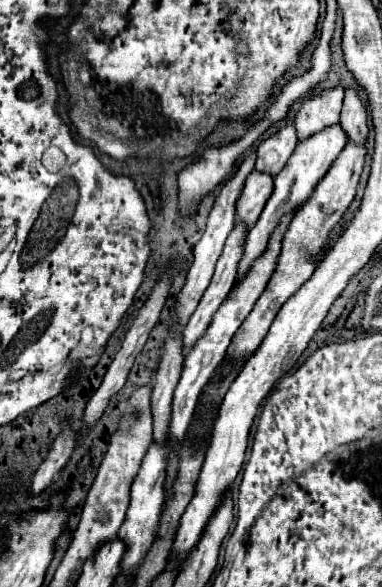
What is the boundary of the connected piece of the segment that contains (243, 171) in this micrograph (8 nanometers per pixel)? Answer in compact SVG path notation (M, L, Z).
M253 150L253 152L249 152L249 154L239 162L237 172L235 172L235 174L233 174L225 184L223 184L221 192L219 192L217 198L215 198L213 210L211 210L209 220L207 220L207 230L205 230L203 238L197 242L197 246L195 246L195 250L193 250L195 260L193 260L193 264L191 264L191 268L189 268L187 282L185 282L183 290L179 292L179 296L177 296L177 304L175 304L175 308L173 308L173 312L175 312L175 314L173 314L173 326L185 328L187 320L191 318L193 310L197 308L197 302L201 300L201 296L205 294L205 290L207 290L207 286L209 286L209 282L211 282L211 276L213 276L213 270L215 270L217 258L221 256L221 250L223 250L225 238L229 236L229 232L231 232L233 226L235 226L235 206L237 206L237 200L239 200L241 190L243 190L243 186L245 186L245 178L255 170L255 158L257 158L255 154L257 154L257 152Z

